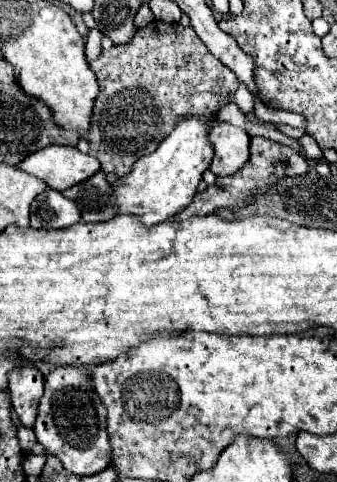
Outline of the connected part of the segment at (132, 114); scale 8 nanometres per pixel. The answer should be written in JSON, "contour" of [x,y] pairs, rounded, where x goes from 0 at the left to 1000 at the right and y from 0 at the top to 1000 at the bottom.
{"contour":[[[451,44],[445,52],[409,60],[392,85],[303,106],[297,118],[267,131],[267,139],[291,160],[297,193],[279,205],[267,268],[243,276],[231,309],[285,326],[309,359],[344,359],[350,367],[380,363],[392,355],[392,342],[421,322],[457,313],[546,239],[635,239],[671,210],[671,201],[688,197],[706,180],[706,164],[694,160],[694,151],[682,151],[682,143],[671,143],[659,127],[647,127],[611,102],[570,56],[546,56],[534,48]]]}

